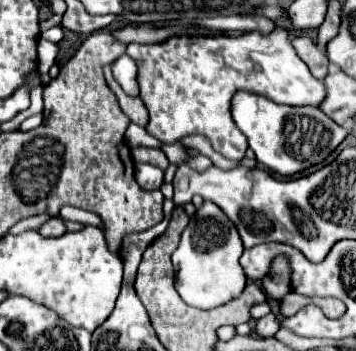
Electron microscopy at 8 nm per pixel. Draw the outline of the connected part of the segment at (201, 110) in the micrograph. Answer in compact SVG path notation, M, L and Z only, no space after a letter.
M276 27L268 35L262 35L260 31L250 31L240 37L226 37L226 35L222 37L170 37L168 41L162 41L156 45L130 43L128 55L138 65L136 79L140 87L140 99L144 101L148 115L150 115L146 131L164 143L176 143L184 135L202 133L210 139L214 151L218 151L226 159L240 161L244 157L244 151L248 149L246 137L237 128L230 115L230 101L234 93L248 91L248 93L264 95L282 105L314 105L314 107L326 95L324 83L312 77L306 63L300 61L300 57L294 53L288 31L282 27Z

